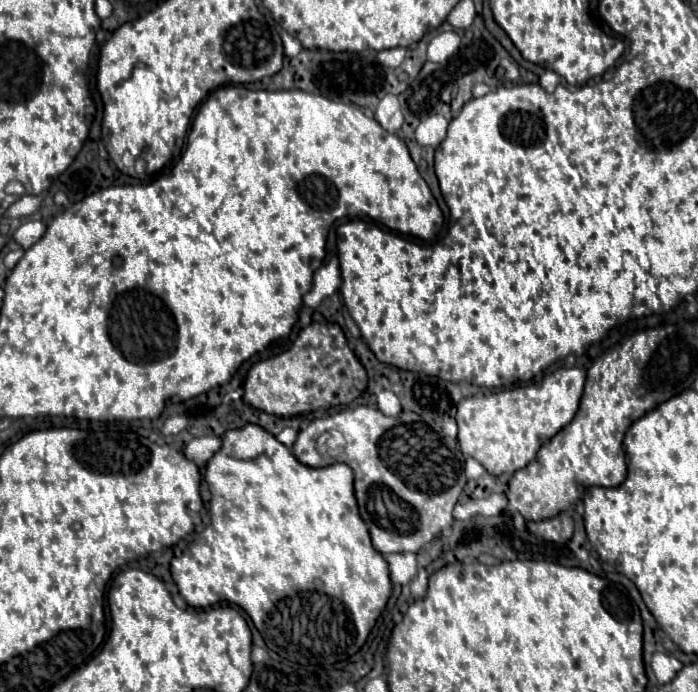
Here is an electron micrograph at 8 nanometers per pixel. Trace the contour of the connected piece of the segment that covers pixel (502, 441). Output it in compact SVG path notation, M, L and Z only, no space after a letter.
M560 368L548 374L542 382L530 386L516 386L490 396L470 396L460 400L458 442L466 456L478 460L492 476L514 474L534 460L538 448L556 436L578 410L583 394L586 372L582 368Z

